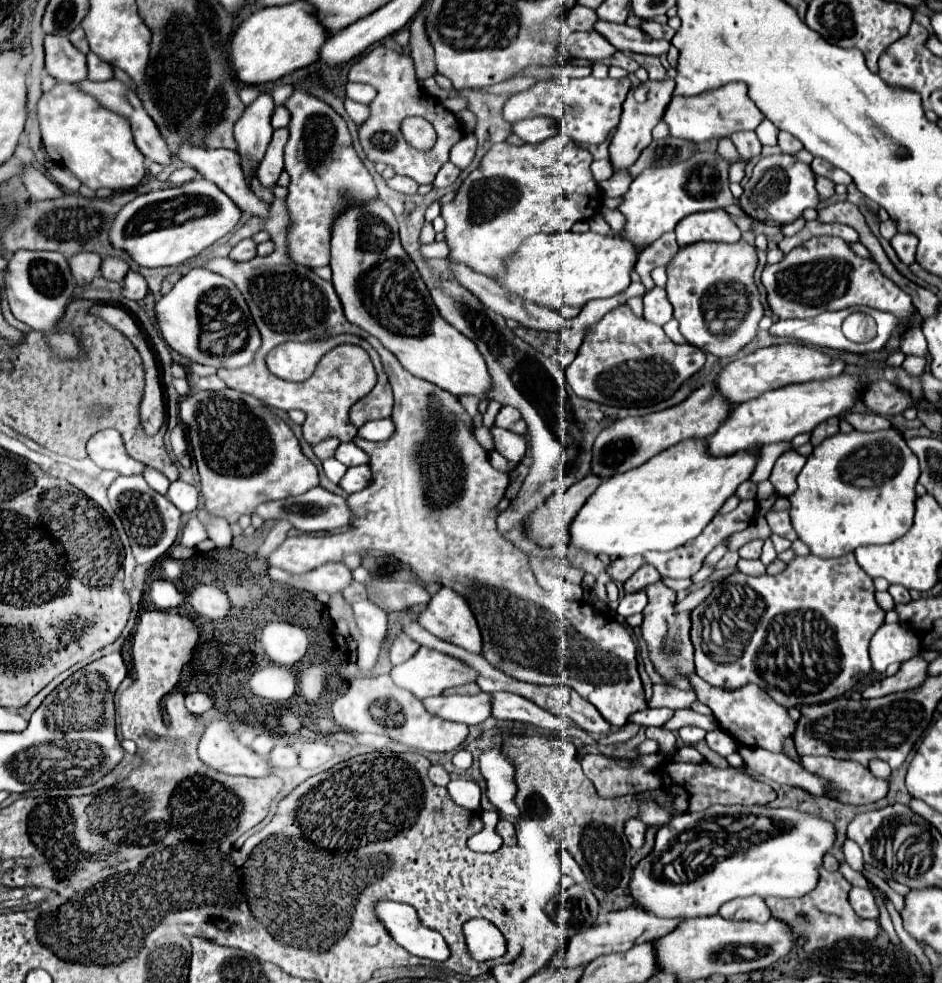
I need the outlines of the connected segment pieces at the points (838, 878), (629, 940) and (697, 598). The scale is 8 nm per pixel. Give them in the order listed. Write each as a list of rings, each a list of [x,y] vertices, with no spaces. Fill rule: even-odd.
[[[820,869],[820,883],[808,895],[804,895],[800,899],[766,899],[766,903],[772,909],[772,915],[782,917],[786,923],[792,923],[792,927],[796,927],[796,931],[808,939],[808,945],[806,945],[808,951],[814,951],[818,947],[828,947],[846,937],[848,939],[852,939],[852,937],[874,939],[880,931],[878,921],[860,919],[852,911],[850,903],[846,901],[850,887],[852,885],[838,871],[830,873],[826,869]]]
[[[632,905],[628,909],[620,909],[620,911],[600,911],[594,927],[590,927],[588,931],[584,931],[584,935],[574,935],[568,939],[564,955],[558,955],[552,959],[550,965],[554,967],[562,967],[562,965],[576,965],[576,963],[590,963],[592,959],[606,955],[606,953],[616,953],[616,951],[628,951],[634,945],[640,943],[654,943],[660,937],[672,933],[682,919],[660,919],[654,913]]]
[[[719,581],[707,583],[701,589],[686,595],[686,597],[678,603],[676,611],[682,613],[682,611],[690,611],[690,609],[694,609],[694,607],[697,607],[702,601],[704,601],[704,599],[706,599],[706,597],[708,597],[708,595],[710,595],[714,585],[717,585],[718,583]]]

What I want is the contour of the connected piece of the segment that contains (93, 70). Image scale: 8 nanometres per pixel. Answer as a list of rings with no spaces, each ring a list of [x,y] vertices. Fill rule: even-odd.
[[[88,53],[88,79],[90,81],[108,81],[114,77],[112,65],[104,63],[98,55]]]

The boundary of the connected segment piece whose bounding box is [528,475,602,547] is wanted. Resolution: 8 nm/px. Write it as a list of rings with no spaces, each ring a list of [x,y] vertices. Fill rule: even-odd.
[[[588,475],[580,483],[572,485],[564,493],[552,495],[544,507],[536,515],[532,515],[528,523],[528,535],[540,547],[552,547],[554,543],[568,543],[570,539],[570,523],[578,515],[580,507],[588,501],[588,497],[602,483],[602,477]]]

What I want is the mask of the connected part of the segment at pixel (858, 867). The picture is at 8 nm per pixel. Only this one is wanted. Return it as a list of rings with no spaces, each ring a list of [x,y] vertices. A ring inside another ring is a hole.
[[[846,841],[846,843],[844,843],[844,855],[846,855],[846,863],[848,863],[854,871],[858,871],[860,875],[864,875],[866,863],[864,863],[864,859],[862,859],[860,847],[858,847],[854,841]]]

